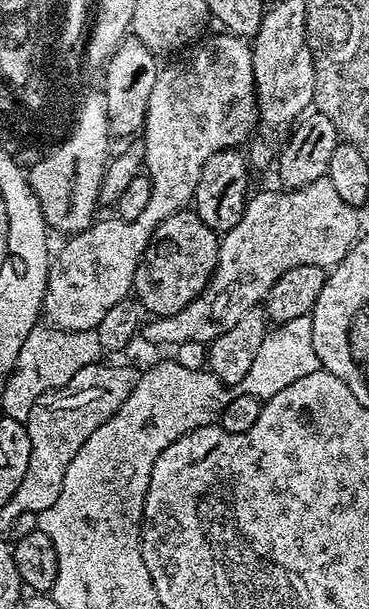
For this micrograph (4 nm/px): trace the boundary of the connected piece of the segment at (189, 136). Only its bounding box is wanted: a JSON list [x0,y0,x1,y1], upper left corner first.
[42,31,259,333]

